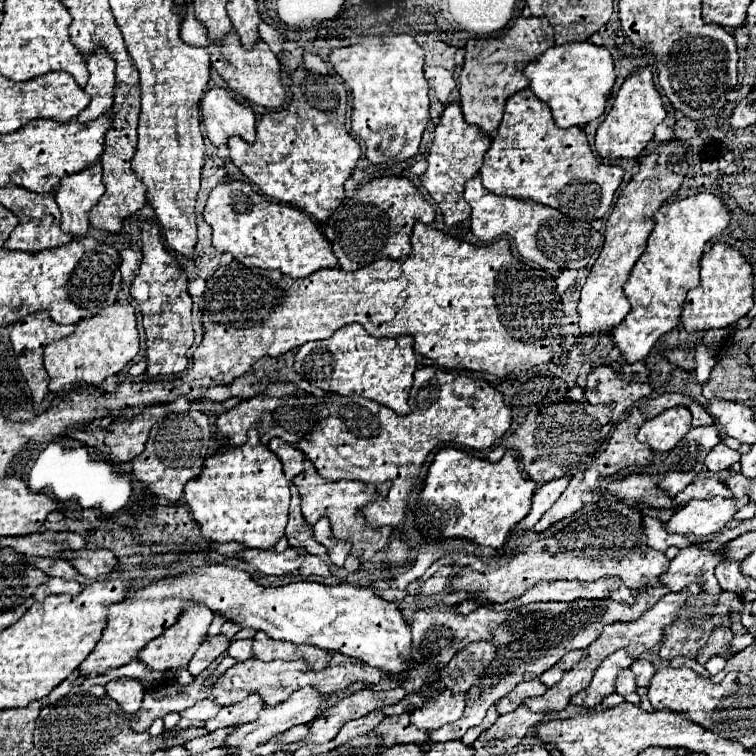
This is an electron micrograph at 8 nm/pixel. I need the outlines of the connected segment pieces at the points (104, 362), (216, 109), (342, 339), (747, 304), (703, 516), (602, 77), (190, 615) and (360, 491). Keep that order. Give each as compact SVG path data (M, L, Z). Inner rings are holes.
M112 304L104 308L100 314L82 320L76 324L76 330L62 340L56 340L44 348L44 368L50 376L50 392L60 392L64 386L70 384L100 384L108 376L118 374L140 350L140 340L138 340L138 328L136 328L136 314L130 304Z
M222 88L208 90L206 96L202 98L200 112L202 112L202 122L204 122L204 128L206 128L206 136L210 138L210 142L214 146L226 144L228 138L232 138L232 136L240 136L248 144L254 142L254 138L256 138L256 114L254 114L254 110L250 106L238 104L226 90L222 90Z
M348 324L336 330L332 338L302 344L294 356L294 370L324 392L344 396L358 394L404 416L410 412L408 394L412 388L412 374L416 370L414 338L374 338L364 330L364 326Z
M714 244L700 262L700 286L688 292L686 308L682 312L682 324L686 332L704 332L714 328L726 328L736 324L754 306L754 274L744 256L726 246Z
M712 496L706 500L690 500L682 510L674 512L666 528L680 534L710 536L720 532L720 528L724 528L734 518L734 514L748 502L748 496L740 500L720 496Z
M592 42L552 46L542 56L526 64L524 76L530 80L530 90L550 106L558 128L584 126L596 120L606 110L606 102L616 80L610 52Z
M188 604L184 606L180 618L176 620L176 624L172 624L162 636L158 636L156 640L152 640L142 652L140 652L140 660L144 664L148 664L152 670L166 670L166 668L178 668L178 666L186 666L190 662L190 658L194 656L194 652L198 650L198 646L204 642L204 636L208 634L208 626L212 622L214 614L210 608L206 608L204 604Z
M310 460L304 462L304 472L300 476L296 476L292 480L300 492L302 498L302 516L304 520L314 526L320 518L328 518L330 526L332 526L332 534L336 538L344 538L352 544L352 556L366 562L370 560L378 550L384 550L390 542L390 528L380 528L380 530L372 530L366 526L362 514L358 512L362 508L362 504L368 504L370 500L374 500L374 492L378 492L380 496L386 496L388 492L388 484L380 484L380 486L368 486L362 482L352 482L352 480L340 480L340 482L326 482L314 468L314 464Z

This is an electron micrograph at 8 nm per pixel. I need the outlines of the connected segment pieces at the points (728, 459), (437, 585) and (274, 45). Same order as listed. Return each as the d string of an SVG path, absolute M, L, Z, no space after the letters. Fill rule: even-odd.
M716 444L708 456L706 456L706 468L710 472L722 472L722 470L728 470L734 462L740 460L740 452L738 450L732 450L728 448L726 444Z
M446 566L440 568L438 574L434 574L432 578L428 578L428 580L424 582L420 594L424 594L424 596L432 596L432 594L442 592L442 590L448 586L448 578L450 578L450 574L452 574L452 568L446 568Z
M266 22L260 24L258 32L260 32L260 38L272 48L272 52L274 52L276 56L280 56L280 54L282 54L282 46L284 46L284 38L282 38L272 26L268 26Z

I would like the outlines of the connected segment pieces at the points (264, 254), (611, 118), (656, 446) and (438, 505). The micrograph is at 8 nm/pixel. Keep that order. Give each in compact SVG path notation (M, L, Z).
M222 182L206 202L204 220L212 226L212 244L218 252L230 252L244 266L282 270L292 278L304 278L320 268L338 266L330 242L316 228L310 216L282 202L272 202L254 194L248 182Z
M650 66L638 68L624 80L624 84L620 86L614 98L614 106L606 114L604 122L598 126L596 144L594 144L596 152L608 158L636 158L646 148L646 144L654 138L654 128L662 124L664 118L666 118L666 110L660 92L656 90L652 80L652 68Z
M684 406L664 410L664 414L658 414L640 426L638 440L648 444L654 452L664 454L672 450L674 444L678 444L678 440L692 428L690 418L690 410Z
M448 446L434 456L414 516L420 532L432 540L456 536L482 546L502 548L510 530L530 512L534 490L536 482L522 474L516 450L508 450L500 462L488 462Z

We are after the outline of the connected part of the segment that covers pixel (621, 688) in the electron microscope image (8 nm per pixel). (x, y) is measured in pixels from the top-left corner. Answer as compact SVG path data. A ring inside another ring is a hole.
M632 670L622 672L622 674L618 676L618 682L616 682L616 692L618 692L620 696L624 696L624 700L626 700L626 702L632 702L632 704L640 706L640 696L638 696L636 688L636 680L634 680Z

